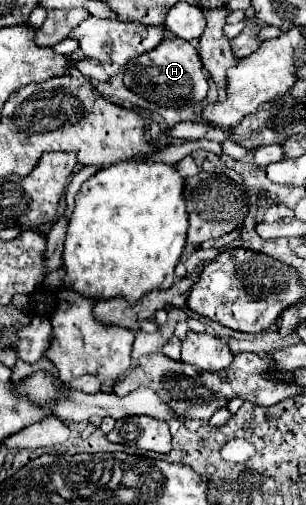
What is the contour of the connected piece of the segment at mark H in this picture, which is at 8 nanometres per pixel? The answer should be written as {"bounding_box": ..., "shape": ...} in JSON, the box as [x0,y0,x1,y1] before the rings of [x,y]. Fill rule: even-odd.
{"bounding_box":[123,38,207,108],"shape":[[[167,38],[163,44],[145,52],[143,56],[125,64],[123,84],[135,92],[137,96],[165,108],[179,108],[179,106],[193,106],[199,104],[207,96],[207,76],[203,70],[203,62],[197,50],[179,38]]]}

